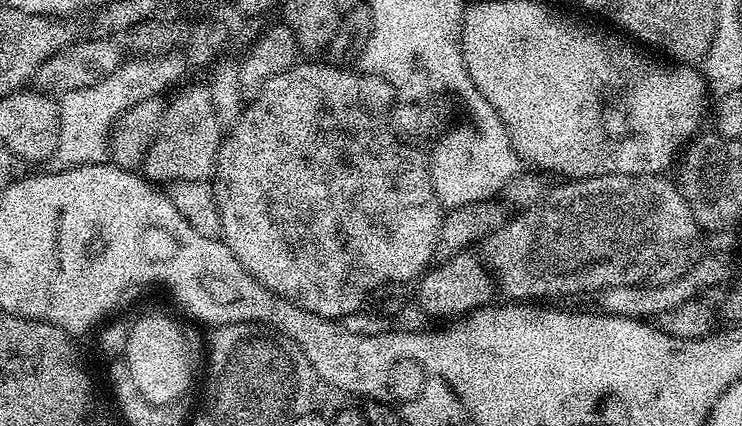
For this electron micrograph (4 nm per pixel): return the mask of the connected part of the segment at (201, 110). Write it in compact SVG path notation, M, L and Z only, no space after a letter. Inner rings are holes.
M211 87L188 88L167 105L164 121L160 123L158 134L144 159L143 175L152 182L211 181L216 171L216 155L221 139L222 125L214 114Z

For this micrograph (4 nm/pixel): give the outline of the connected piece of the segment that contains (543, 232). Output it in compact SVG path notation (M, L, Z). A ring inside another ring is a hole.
M610 174L609 176L587 176L585 180L569 179L567 182L560 182L556 189L548 190L544 193L543 199L537 201L530 207L517 211L516 217L509 219L503 228L499 228L493 236L489 236L486 241L488 247L487 263L498 281L498 288L501 293L505 292L505 297L516 302L528 302L532 296L560 296L563 292L585 292L591 294L598 288L606 286L626 286L627 284L640 284L640 268L651 269L652 265L665 255L669 250L684 246L695 232L698 232L698 225L690 206L686 202L684 195L680 193L679 187L667 180L667 175L653 174L650 176L631 176L630 174Z

